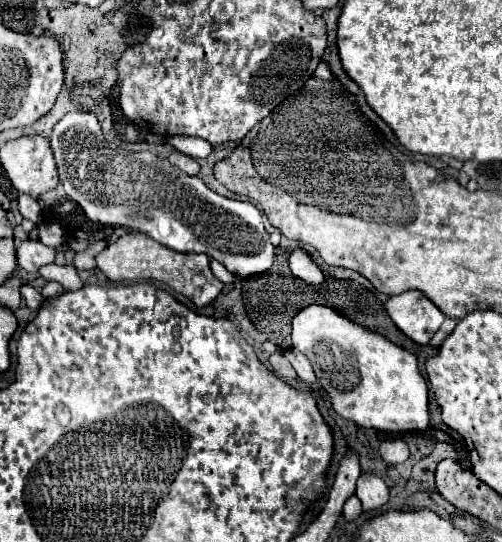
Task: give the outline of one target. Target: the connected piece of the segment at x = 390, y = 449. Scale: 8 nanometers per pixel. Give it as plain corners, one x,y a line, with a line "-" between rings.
395,438
395,440
385,440
379,448
381,452
381,458
387,462
387,464
401,464
409,458
409,448
403,440

